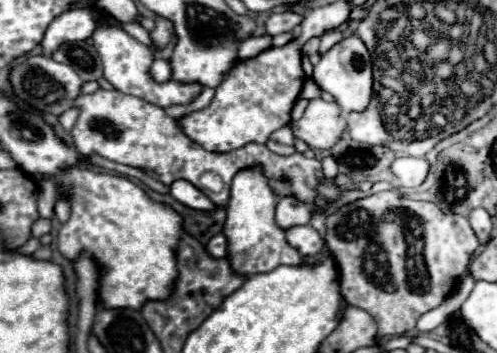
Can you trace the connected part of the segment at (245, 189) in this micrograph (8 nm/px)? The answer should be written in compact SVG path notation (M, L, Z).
M253 168L253 170L241 170L231 184L231 198L227 204L227 218L223 224L223 234L227 238L227 260L231 262L231 270L235 274L241 276L253 276L259 272L269 272L277 266L303 266L305 260L303 256L293 250L293 246L289 246L285 232L275 224L275 204L277 198L273 198L273 192L269 190L269 186L265 186L265 178L261 178L261 170Z

